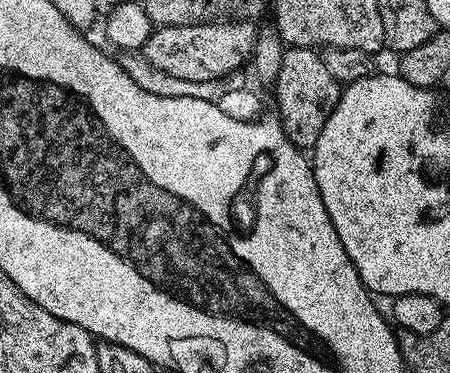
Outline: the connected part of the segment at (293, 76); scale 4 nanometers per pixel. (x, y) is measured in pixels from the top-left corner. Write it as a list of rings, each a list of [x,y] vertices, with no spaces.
[[[291,46],[286,49],[271,94],[277,97],[275,114],[280,118],[282,128],[293,145],[305,152],[316,144],[323,132],[323,124],[327,124],[335,104],[341,99],[342,89],[342,83],[331,76],[324,57],[316,49],[307,46]]]

